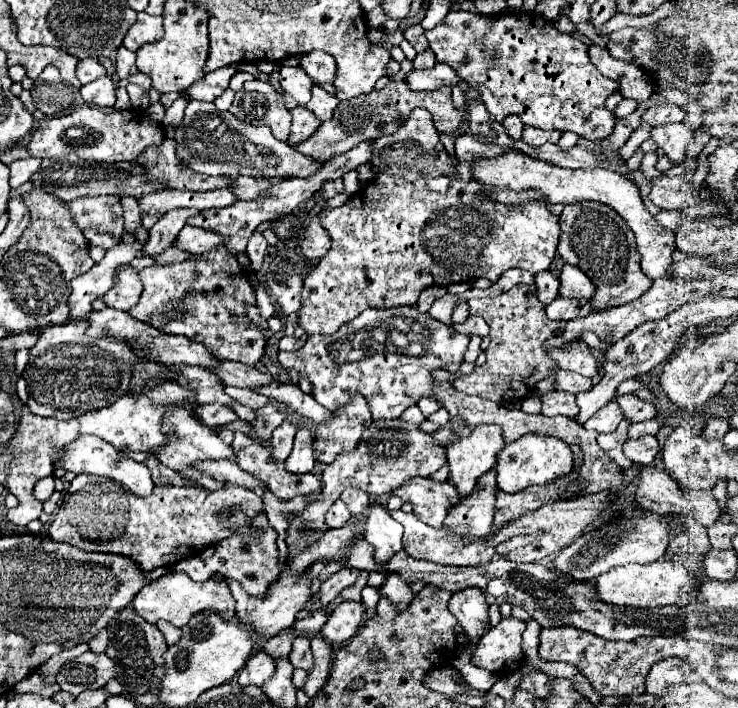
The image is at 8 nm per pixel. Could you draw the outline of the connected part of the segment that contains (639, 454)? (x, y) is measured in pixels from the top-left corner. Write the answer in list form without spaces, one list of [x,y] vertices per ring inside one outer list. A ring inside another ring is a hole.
[[[640,436],[636,440],[626,440],[624,444],[624,454],[634,464],[652,464],[658,452],[660,452],[660,446],[656,436]]]

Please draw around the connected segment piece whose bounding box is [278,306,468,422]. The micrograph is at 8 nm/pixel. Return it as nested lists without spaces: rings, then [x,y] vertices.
[[[398,306],[394,310],[364,310],[354,322],[346,322],[332,336],[328,334],[312,334],[300,350],[278,352],[278,360],[284,368],[294,368],[302,378],[312,384],[312,398],[320,402],[328,410],[344,408],[352,402],[352,394],[360,394],[366,398],[374,422],[396,420],[408,406],[416,406],[420,398],[434,394],[434,378],[432,370],[444,368],[446,364],[462,364],[464,352],[468,350],[468,336],[456,332],[450,326],[442,326],[442,322],[434,322],[428,314],[418,312],[416,308]]]

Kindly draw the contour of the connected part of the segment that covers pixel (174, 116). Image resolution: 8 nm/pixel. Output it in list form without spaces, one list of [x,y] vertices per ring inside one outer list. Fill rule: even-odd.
[[[178,98],[174,103],[165,111],[163,124],[175,130],[182,122],[184,117],[184,109],[188,101],[185,98]]]

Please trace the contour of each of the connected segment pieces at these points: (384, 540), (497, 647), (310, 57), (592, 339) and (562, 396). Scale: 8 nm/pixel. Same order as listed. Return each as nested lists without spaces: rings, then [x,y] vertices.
[[[374,504],[370,516],[366,520],[366,534],[364,538],[374,546],[376,562],[384,564],[400,550],[402,540],[402,524],[390,518],[390,514],[380,506]]]
[[[514,616],[502,618],[498,626],[490,628],[478,642],[472,664],[494,674],[510,674],[518,670],[522,656],[522,632],[526,624]]]
[[[314,50],[302,56],[300,66],[316,84],[332,84],[336,78],[336,62],[330,54]]]
[[[584,332],[582,341],[586,342],[591,349],[600,350],[605,353],[610,347],[610,344],[602,342],[593,332]]]
[[[548,392],[542,396],[542,414],[544,416],[570,416],[574,418],[574,414],[578,414],[578,406],[574,402],[574,396],[568,392]]]

